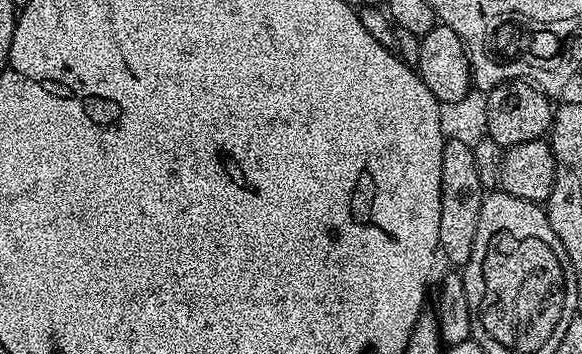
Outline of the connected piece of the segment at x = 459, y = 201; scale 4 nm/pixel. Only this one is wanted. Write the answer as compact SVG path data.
M448 139L441 154L439 250L442 259L447 259L451 266L465 266L473 254L473 238L477 238L477 218L481 214L484 195L485 189L481 186L481 177L477 174L477 162L473 162L473 150L461 141Z

